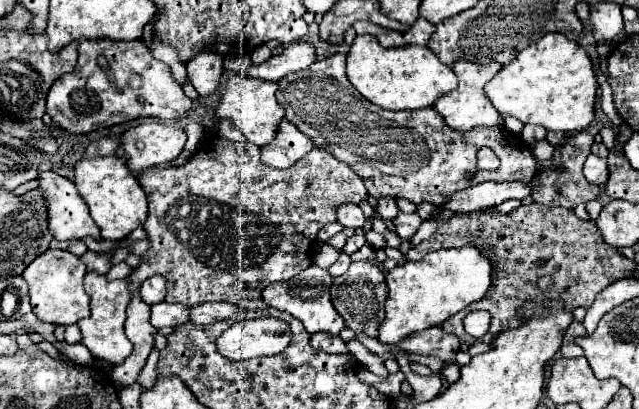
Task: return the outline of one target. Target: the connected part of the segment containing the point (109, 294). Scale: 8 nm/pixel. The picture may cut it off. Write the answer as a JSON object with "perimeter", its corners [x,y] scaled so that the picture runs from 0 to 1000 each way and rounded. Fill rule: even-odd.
{"perimeter":[[[138,667],[131,677],[131,711],[141,721],[141,756],[144,770],[138,780],[122,785],[122,800],[128,809],[128,844],[144,863],[147,878],[160,878],[178,892],[188,892],[203,863],[207,839],[200,834],[194,814],[194,785],[197,785],[197,751],[203,741],[203,707],[197,682],[169,687],[163,672]]]}

